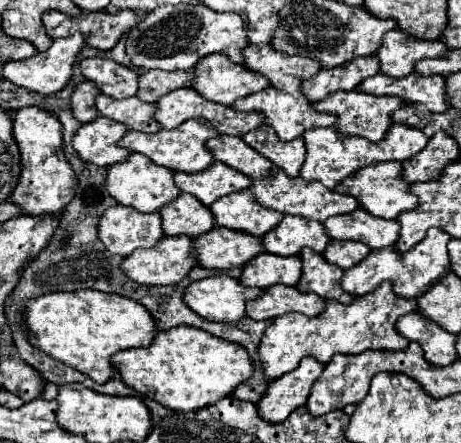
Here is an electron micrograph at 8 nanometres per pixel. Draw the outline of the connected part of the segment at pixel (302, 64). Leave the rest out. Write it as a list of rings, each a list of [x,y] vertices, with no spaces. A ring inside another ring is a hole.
[[[248,44],[242,54],[244,54],[242,66],[246,66],[256,74],[266,76],[274,88],[282,86],[282,80],[286,76],[296,76],[300,80],[306,80],[320,70],[320,64],[316,60],[276,52],[270,48],[270,44],[268,46]]]

